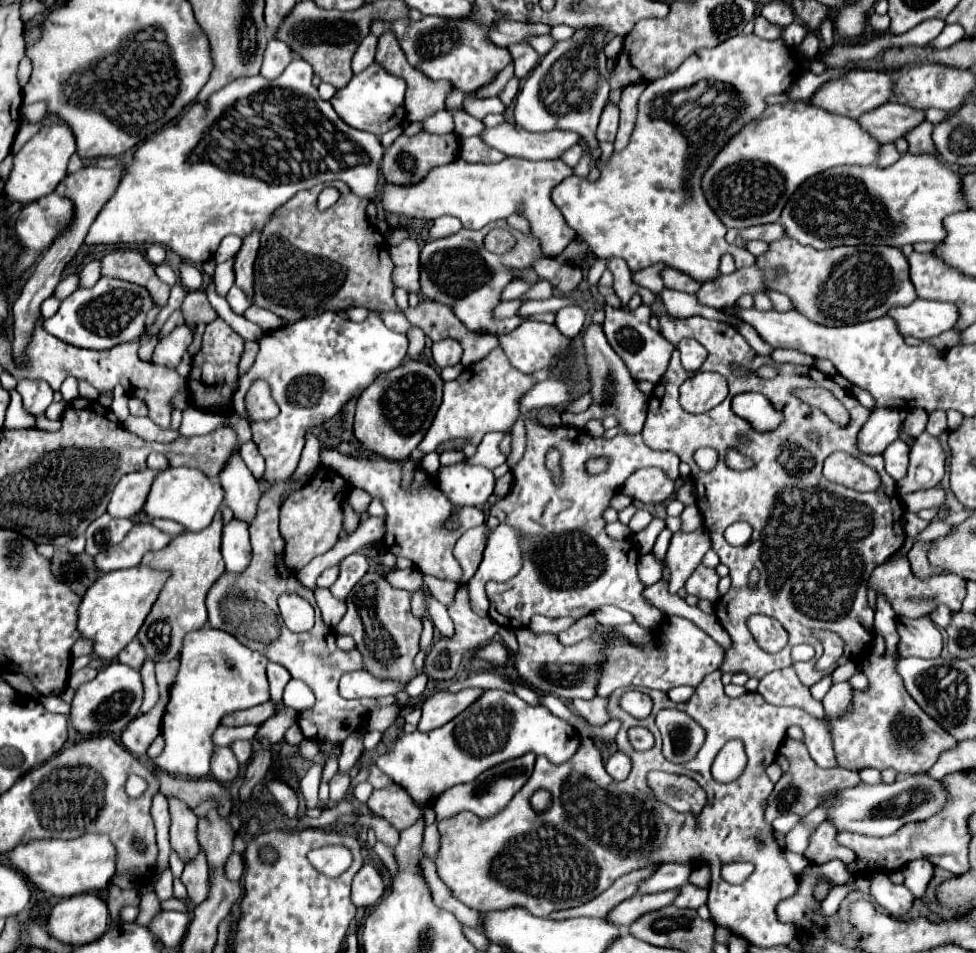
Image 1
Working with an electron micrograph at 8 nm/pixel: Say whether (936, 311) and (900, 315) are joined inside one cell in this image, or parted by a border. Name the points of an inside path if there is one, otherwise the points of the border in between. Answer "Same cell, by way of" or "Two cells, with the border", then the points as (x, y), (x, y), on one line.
Same cell, by way of (932, 320)

